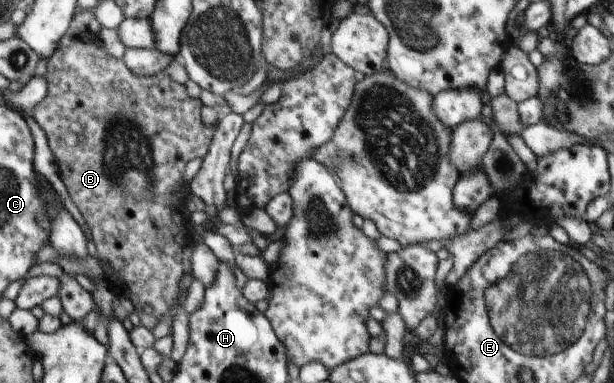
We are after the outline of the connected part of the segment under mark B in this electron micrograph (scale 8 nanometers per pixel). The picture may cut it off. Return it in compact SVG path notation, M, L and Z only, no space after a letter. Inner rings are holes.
M82 33L79 35L80 39L77 39L73 45L63 46L55 52L55 55L47 60L47 72L45 73L45 81L47 81L47 95L45 99L35 107L31 109L31 117L34 117L35 121L46 132L48 145L54 155L55 162L58 164L58 175L61 181L67 188L67 193L70 193L71 201L75 203L77 209L83 215L88 227L92 231L92 239L96 245L96 257L101 261L107 263L117 275L119 279L119 285L123 285L122 288L128 292L129 299L132 301L136 308L136 313L139 316L140 322L147 329L152 330L159 319L163 315L167 315L175 305L179 302L179 283L181 283L181 277L183 277L183 248L189 244L192 235L188 235L185 232L184 226L180 220L180 216L177 211L183 207L183 203L187 202L187 196L189 195L189 183L183 179L183 169L187 167L187 163L195 158L204 158L209 151L209 145L213 141L213 133L217 131L215 127L217 125L203 125L201 121L201 107L202 102L199 99L191 99L187 95L187 89L184 84L172 81L162 68L155 74L149 77L139 77L134 73L131 73L130 69L127 69L124 59L115 59L111 57L107 50L102 45L102 41L92 33ZM65 119L71 121L71 129L73 129L73 123L77 121L77 137L81 137L81 141L85 141L85 147L89 149L77 149L75 157L73 159L65 159L65 141L51 141L51 129L57 131L55 127L49 127L51 123L53 125L61 125L61 133L65 129ZM145 307L151 307L151 313L145 311Z

